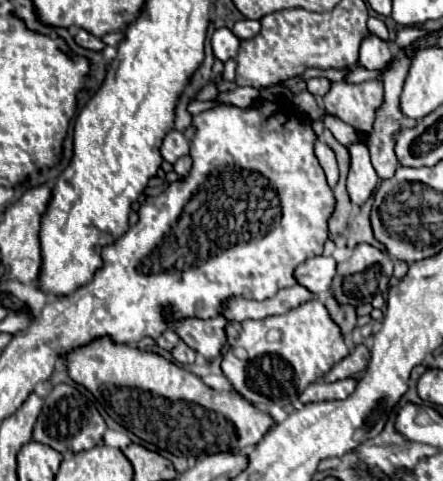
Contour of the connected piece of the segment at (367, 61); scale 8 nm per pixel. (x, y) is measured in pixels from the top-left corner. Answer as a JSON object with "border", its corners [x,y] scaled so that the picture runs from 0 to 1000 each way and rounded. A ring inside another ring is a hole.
{"border":[[[831,69],[831,77],[813,89],[813,135],[826,143],[871,143],[880,119],[880,94],[844,69]]]}

